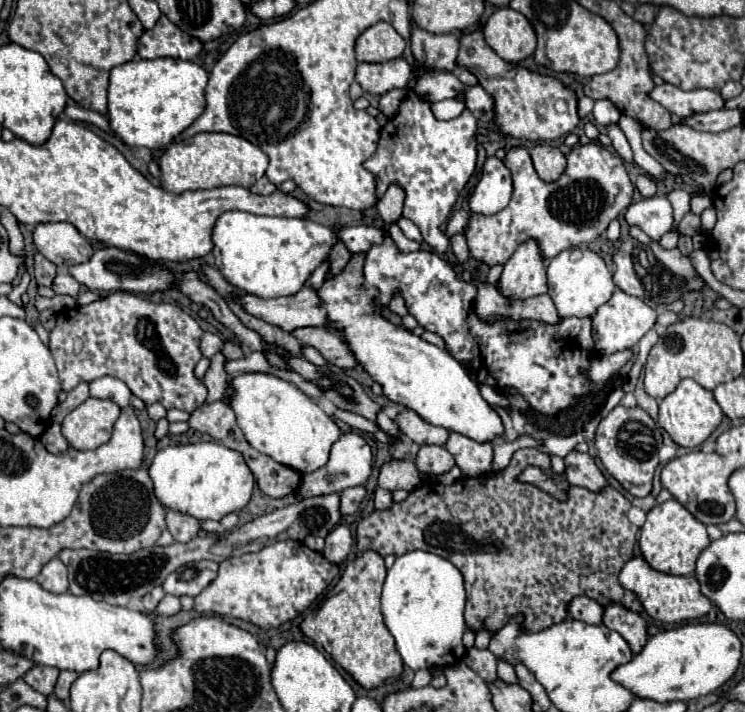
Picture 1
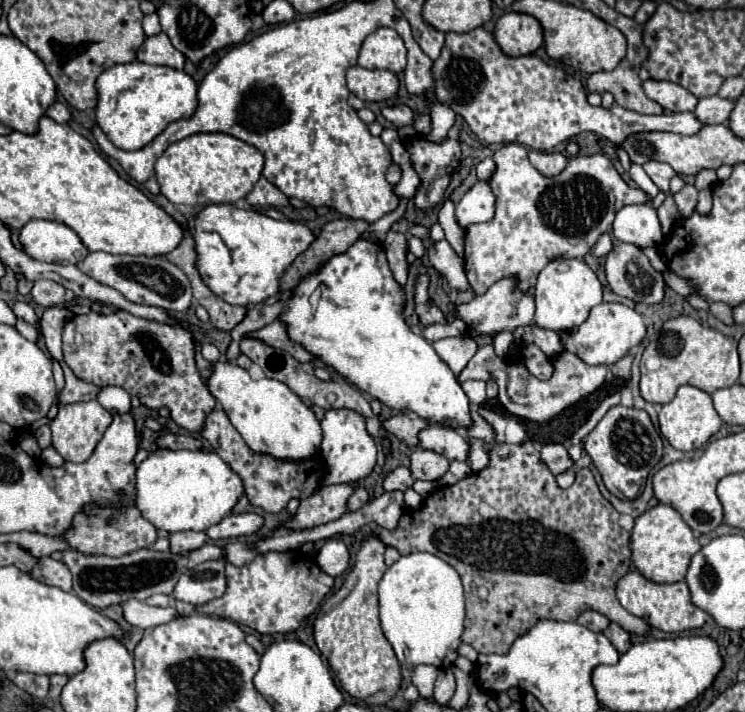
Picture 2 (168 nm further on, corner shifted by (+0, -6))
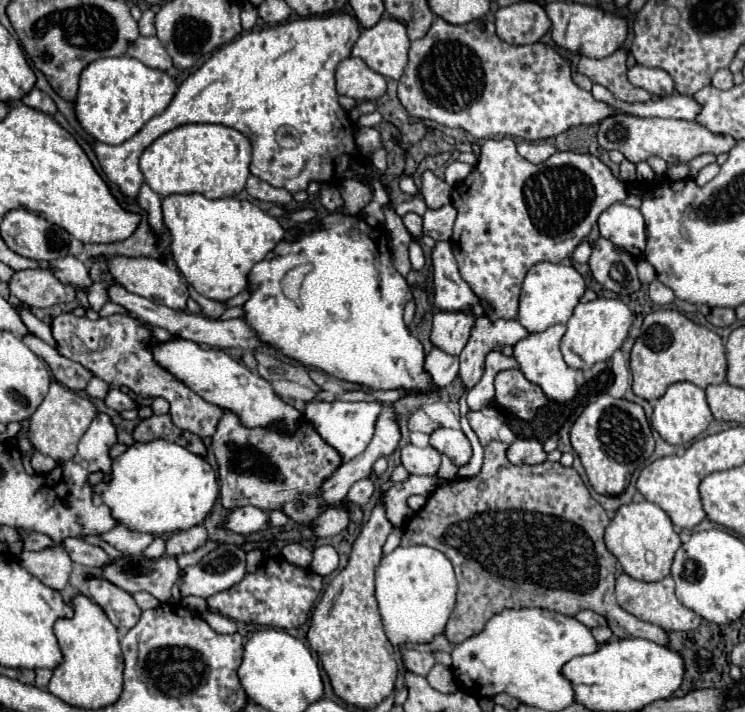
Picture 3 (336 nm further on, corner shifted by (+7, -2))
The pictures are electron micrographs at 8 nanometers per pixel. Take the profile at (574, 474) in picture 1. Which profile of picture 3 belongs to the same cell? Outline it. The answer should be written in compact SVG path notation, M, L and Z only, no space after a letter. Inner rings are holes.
M516 440L514 444L510 444L508 460L516 466L522 466L522 464L536 466L536 464L546 462L548 454L538 440Z

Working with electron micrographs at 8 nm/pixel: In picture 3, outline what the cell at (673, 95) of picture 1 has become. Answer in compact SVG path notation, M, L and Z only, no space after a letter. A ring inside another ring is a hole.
M636 64L634 68L628 70L628 80L634 86L644 88L650 94L660 96L660 98L670 96L674 92L674 80L664 70L658 70L658 68L646 68L646 66Z

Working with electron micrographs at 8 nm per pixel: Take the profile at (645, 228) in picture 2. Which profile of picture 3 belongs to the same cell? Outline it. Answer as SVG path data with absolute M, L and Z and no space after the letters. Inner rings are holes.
M624 202L612 204L598 218L598 228L604 238L624 248L634 258L644 254L646 248L646 224L638 208L626 206Z

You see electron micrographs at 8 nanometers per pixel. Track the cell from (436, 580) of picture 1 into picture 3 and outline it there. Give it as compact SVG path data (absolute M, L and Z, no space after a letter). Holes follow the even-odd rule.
M398 546L392 554L384 556L380 566L376 568L376 600L384 624L384 632L390 640L392 646L402 646L406 642L412 644L428 644L434 640L434 636L442 634L446 628L446 622L454 610L456 604L456 576L450 560L442 554L436 552L434 548L428 546L408 546L402 548Z

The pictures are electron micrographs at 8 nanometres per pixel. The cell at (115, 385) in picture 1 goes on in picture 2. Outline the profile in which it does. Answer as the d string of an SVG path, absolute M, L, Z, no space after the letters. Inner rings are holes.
M105 386L99 392L99 404L111 414L123 414L131 410L131 396L119 386Z

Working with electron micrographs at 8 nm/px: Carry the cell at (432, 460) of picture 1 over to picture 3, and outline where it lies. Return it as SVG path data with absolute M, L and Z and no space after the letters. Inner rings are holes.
M406 444L402 450L402 466L410 474L428 474L436 476L440 468L440 452L436 452L432 446L418 448L414 444Z

